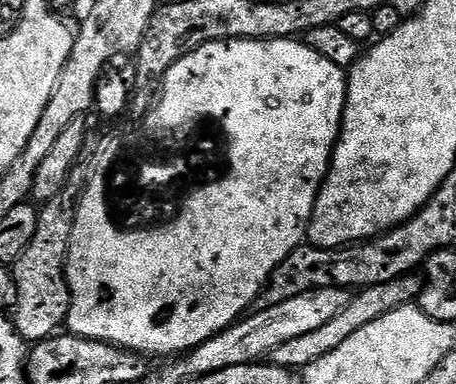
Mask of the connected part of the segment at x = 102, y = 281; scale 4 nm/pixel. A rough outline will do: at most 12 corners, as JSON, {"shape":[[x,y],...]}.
{"shape":[[299,39],[173,63],[66,332],[159,359],[304,244],[345,70]]}

